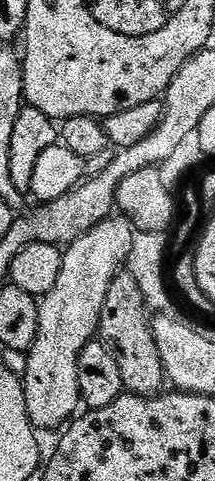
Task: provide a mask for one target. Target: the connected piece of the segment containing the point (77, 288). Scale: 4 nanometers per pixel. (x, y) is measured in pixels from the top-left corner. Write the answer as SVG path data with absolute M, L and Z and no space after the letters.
M109 217L98 225L94 225L94 229L90 229L90 233L67 244L62 261L62 273L58 273L58 281L54 284L54 289L50 289L50 293L46 293L39 300L38 333L36 340L32 342L32 346L26 352L28 364L25 365L24 371L22 370L22 378L28 416L33 427L41 432L52 431L55 427L60 426L63 428L81 410L78 357L82 353L82 349L86 349L86 345L97 338L102 309L106 305L106 293L110 289L114 277L121 270L122 261L127 260L128 255L132 252L133 238L134 228L130 220L126 218Z

